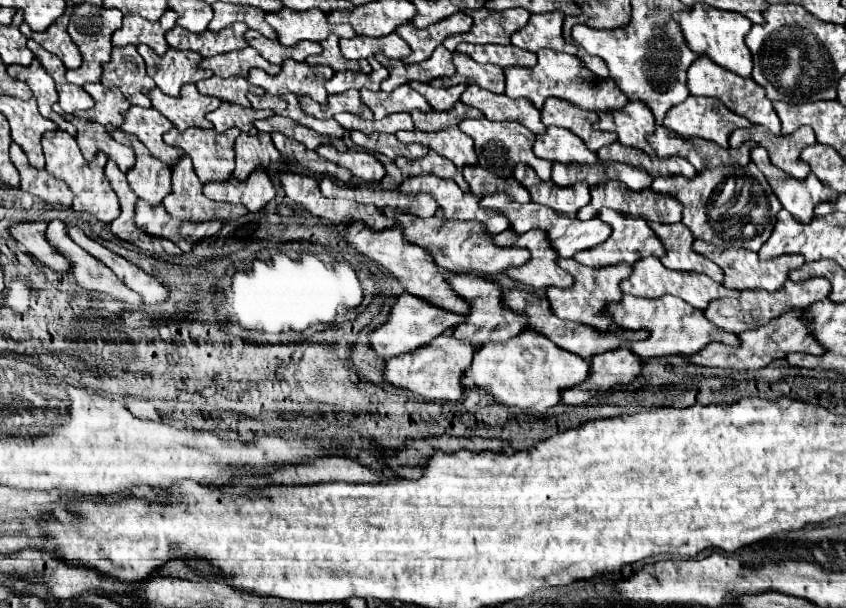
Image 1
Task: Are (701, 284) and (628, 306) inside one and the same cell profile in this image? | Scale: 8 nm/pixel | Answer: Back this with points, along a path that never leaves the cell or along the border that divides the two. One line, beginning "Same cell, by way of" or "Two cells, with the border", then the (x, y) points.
Two cells, with the border (624, 294), (642, 298), (661, 298), (668, 294), (674, 295), (690, 303), (695, 309), (703, 310)

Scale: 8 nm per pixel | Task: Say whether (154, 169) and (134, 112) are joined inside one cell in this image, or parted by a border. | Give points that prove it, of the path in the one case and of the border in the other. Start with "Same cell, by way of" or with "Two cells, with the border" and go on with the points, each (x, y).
Two cells, with the border (120, 128), (121, 131), (139, 138), (157, 159), (171, 167)

